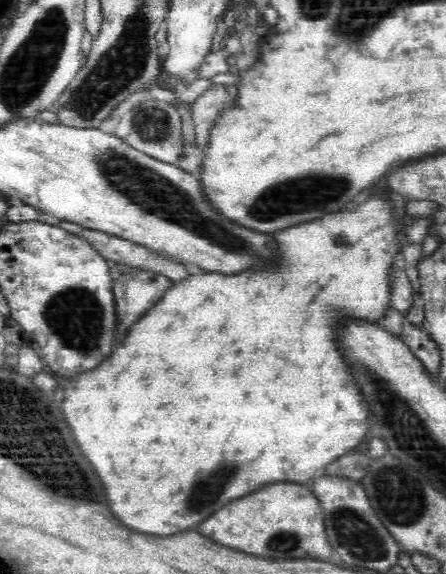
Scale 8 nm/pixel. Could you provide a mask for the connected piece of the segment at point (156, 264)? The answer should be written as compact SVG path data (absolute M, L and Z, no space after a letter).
M84 230L85 232L81 232L80 236L107 261L119 263L119 271L123 271L124 267L141 268L141 270L151 270L156 274L167 276L173 281L180 281L188 276L188 271L183 264L158 256L153 250L141 244L103 231Z

